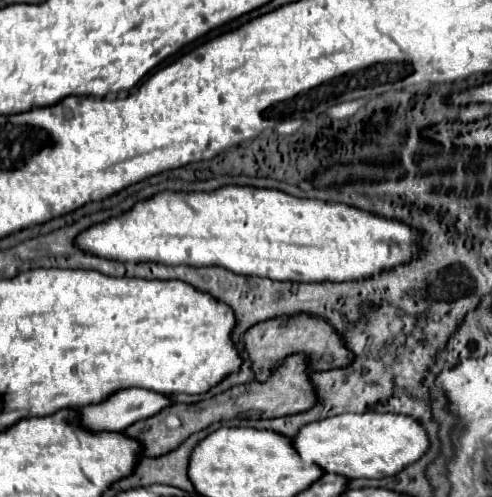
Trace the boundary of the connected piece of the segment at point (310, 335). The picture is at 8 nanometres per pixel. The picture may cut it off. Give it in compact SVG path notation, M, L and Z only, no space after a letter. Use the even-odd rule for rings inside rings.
M298 314L298 316L290 316L290 318L280 316L280 318L272 318L272 320L266 320L266 322L260 322L252 328L248 328L244 334L244 352L246 352L248 360L252 362L254 380L258 380L258 382L264 382L272 374L272 368L280 360L284 360L286 356L292 356L292 354L306 354L310 370L344 368L352 362L350 350L344 346L342 338L336 336L334 328L326 320L318 320L308 314Z

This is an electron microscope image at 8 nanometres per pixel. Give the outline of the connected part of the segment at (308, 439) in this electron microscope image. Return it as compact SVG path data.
M378 412L340 414L316 420L314 424L302 426L292 438L292 444L302 458L318 464L324 472L344 476L346 480L394 476L419 460L430 446L424 427L414 418Z

